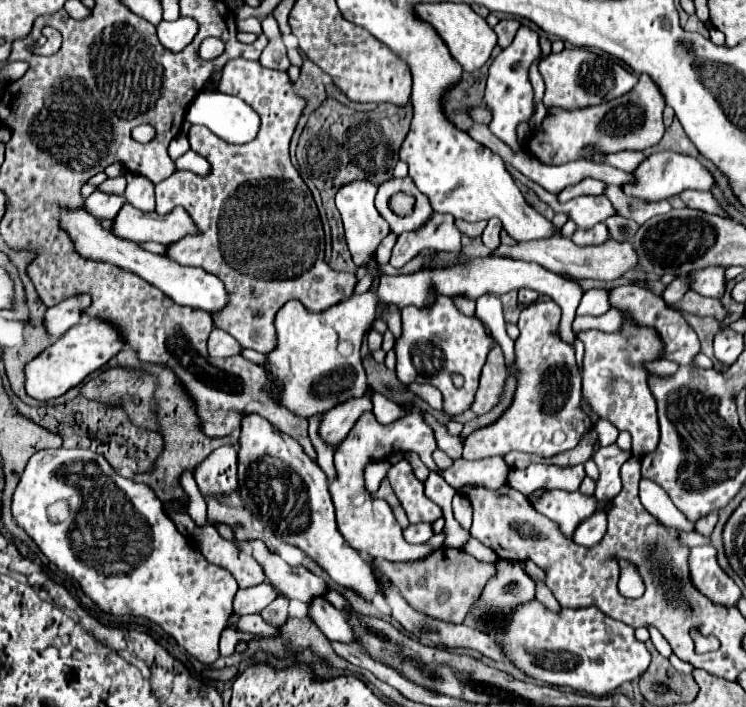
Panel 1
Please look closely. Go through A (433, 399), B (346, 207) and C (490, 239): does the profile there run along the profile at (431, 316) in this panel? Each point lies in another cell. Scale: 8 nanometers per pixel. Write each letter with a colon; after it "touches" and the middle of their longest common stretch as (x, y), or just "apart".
A: touches (432, 386)
B: apart
C: apart

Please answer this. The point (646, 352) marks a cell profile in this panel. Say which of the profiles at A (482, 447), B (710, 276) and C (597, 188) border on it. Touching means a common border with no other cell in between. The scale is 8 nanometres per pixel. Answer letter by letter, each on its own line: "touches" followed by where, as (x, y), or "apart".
A: touches (581, 387)
B: apart
C: apart

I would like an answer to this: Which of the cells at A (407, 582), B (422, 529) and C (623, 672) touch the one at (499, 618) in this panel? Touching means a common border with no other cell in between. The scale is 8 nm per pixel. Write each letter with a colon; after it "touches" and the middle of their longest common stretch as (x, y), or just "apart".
A: touches (481, 592)
B: apart
C: touches (513, 614)

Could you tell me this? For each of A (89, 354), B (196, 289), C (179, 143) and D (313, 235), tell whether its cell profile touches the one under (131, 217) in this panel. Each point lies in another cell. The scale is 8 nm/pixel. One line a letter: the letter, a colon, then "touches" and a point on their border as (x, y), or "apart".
A: apart
B: touches (123, 238)
C: apart
D: touches (190, 218)

